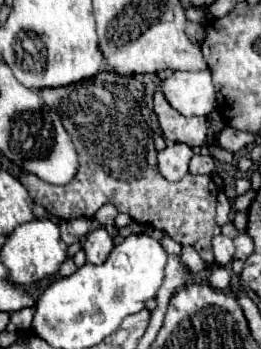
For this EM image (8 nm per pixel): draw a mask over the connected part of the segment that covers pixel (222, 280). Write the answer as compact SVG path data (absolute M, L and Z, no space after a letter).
M212 267L210 283L212 283L212 287L224 291L224 289L228 289L228 285L230 285L230 273L228 273L224 267Z

